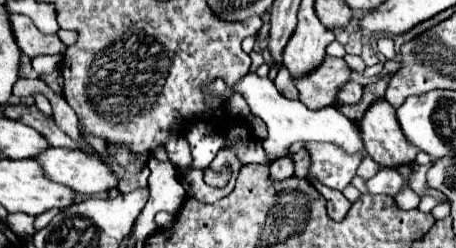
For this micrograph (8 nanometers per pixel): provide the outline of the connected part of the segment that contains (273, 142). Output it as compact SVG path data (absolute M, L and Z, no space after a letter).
M255 72L245 74L239 82L235 82L233 86L227 86L221 78L209 82L207 86L203 86L203 94L207 94L209 98L229 98L233 94L241 94L251 112L255 116L259 116L267 128L269 128L269 136L263 140L263 148L267 150L267 158L271 158L271 162L283 158L289 154L291 144L295 142L333 142L337 146L341 146L343 150L347 150L349 154L355 154L363 148L363 142L359 140L359 132L353 120L349 120L347 116L343 116L337 108L329 106L323 110L309 110L303 102L299 100L289 100L283 94L277 92L275 84L269 78L261 78Z

